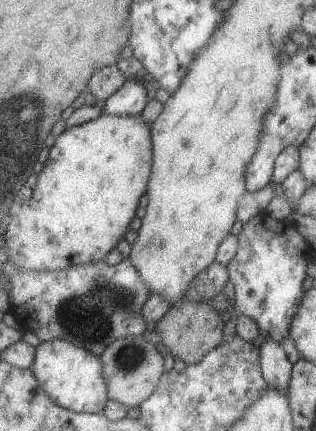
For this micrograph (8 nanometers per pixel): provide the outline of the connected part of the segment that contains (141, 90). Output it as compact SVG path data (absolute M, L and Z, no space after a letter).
M139 79L127 80L111 97L106 99L104 113L111 115L137 115L147 105L147 90Z

